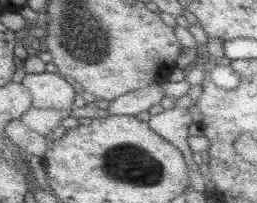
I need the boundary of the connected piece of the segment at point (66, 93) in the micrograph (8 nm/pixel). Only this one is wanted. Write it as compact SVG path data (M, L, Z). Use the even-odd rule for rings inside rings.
M25 73L20 83L30 92L31 104L35 108L61 110L74 106L73 98L78 88L58 73Z

